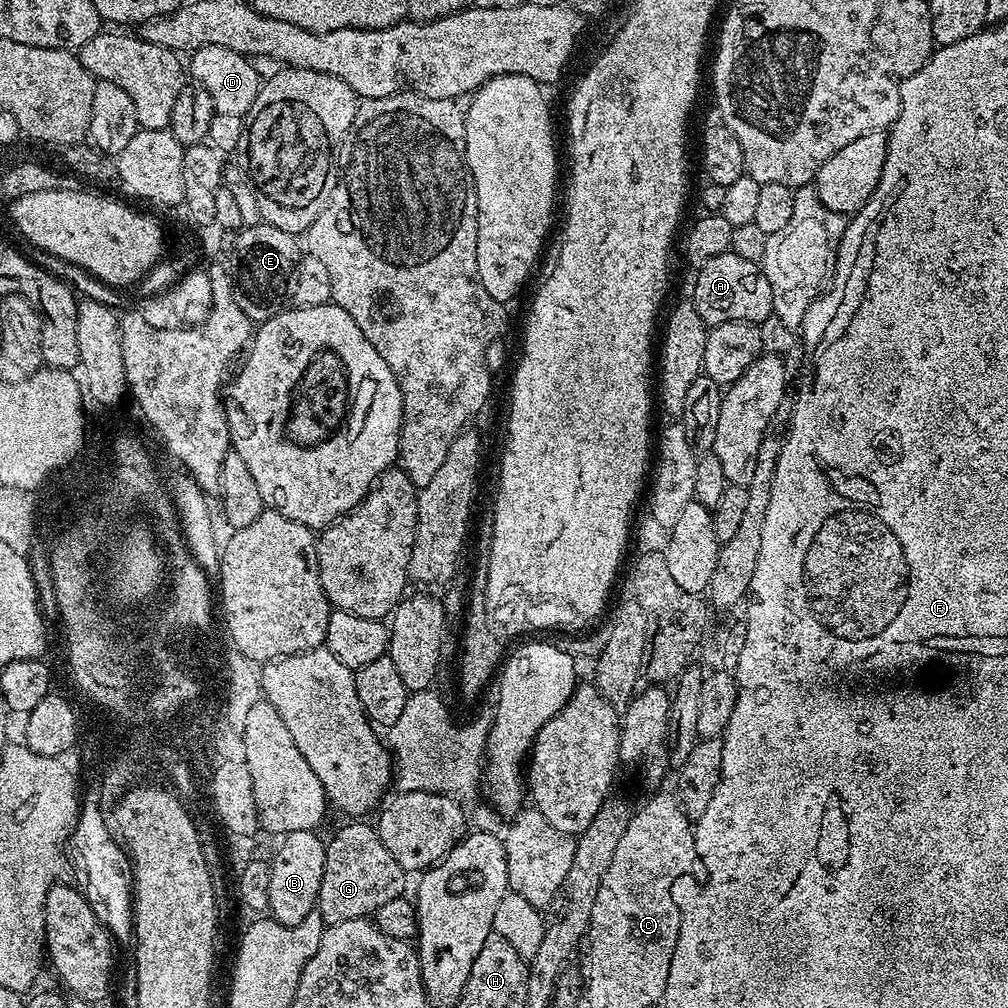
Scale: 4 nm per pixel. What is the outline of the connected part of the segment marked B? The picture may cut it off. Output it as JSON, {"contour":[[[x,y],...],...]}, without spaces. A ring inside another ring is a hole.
{"contour":[[[294,830],[283,833],[276,853],[270,856],[270,902],[271,919],[286,926],[298,926],[316,908],[318,890],[322,886],[322,870],[326,866],[325,841],[319,840],[315,831]]]}

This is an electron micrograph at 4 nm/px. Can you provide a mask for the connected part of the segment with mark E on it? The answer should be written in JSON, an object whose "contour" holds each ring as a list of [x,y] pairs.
{"contour":[[[261,222],[240,228],[234,251],[236,272],[232,276],[232,293],[242,314],[254,322],[274,318],[289,303],[294,270],[302,255],[302,248],[296,245],[296,240],[293,233],[278,230],[273,224]]]}

